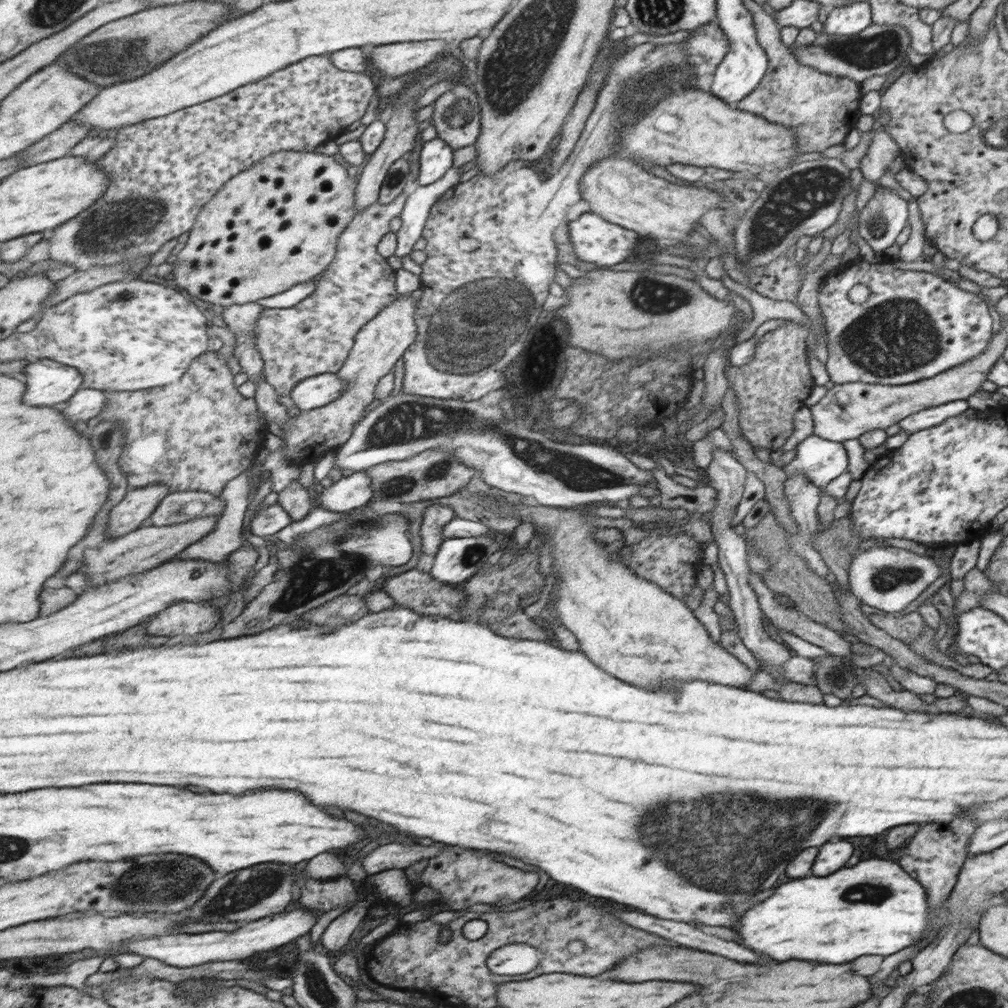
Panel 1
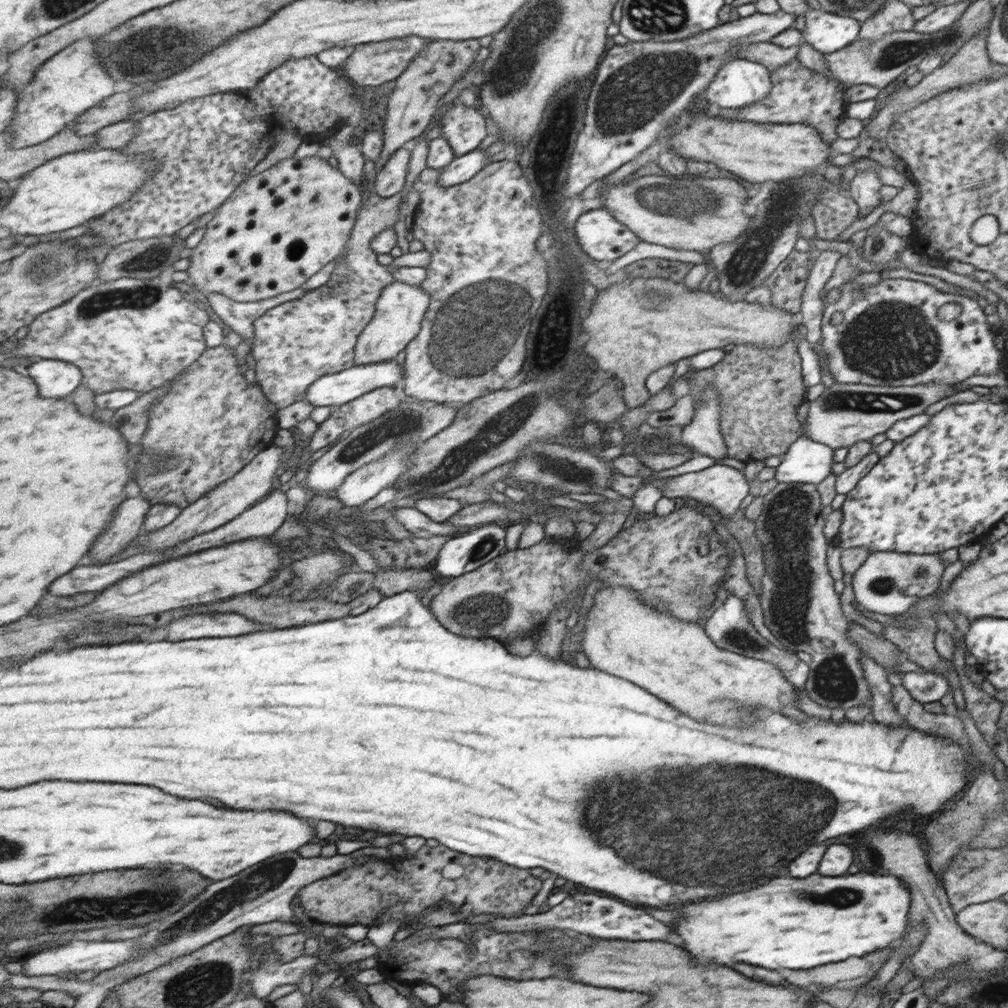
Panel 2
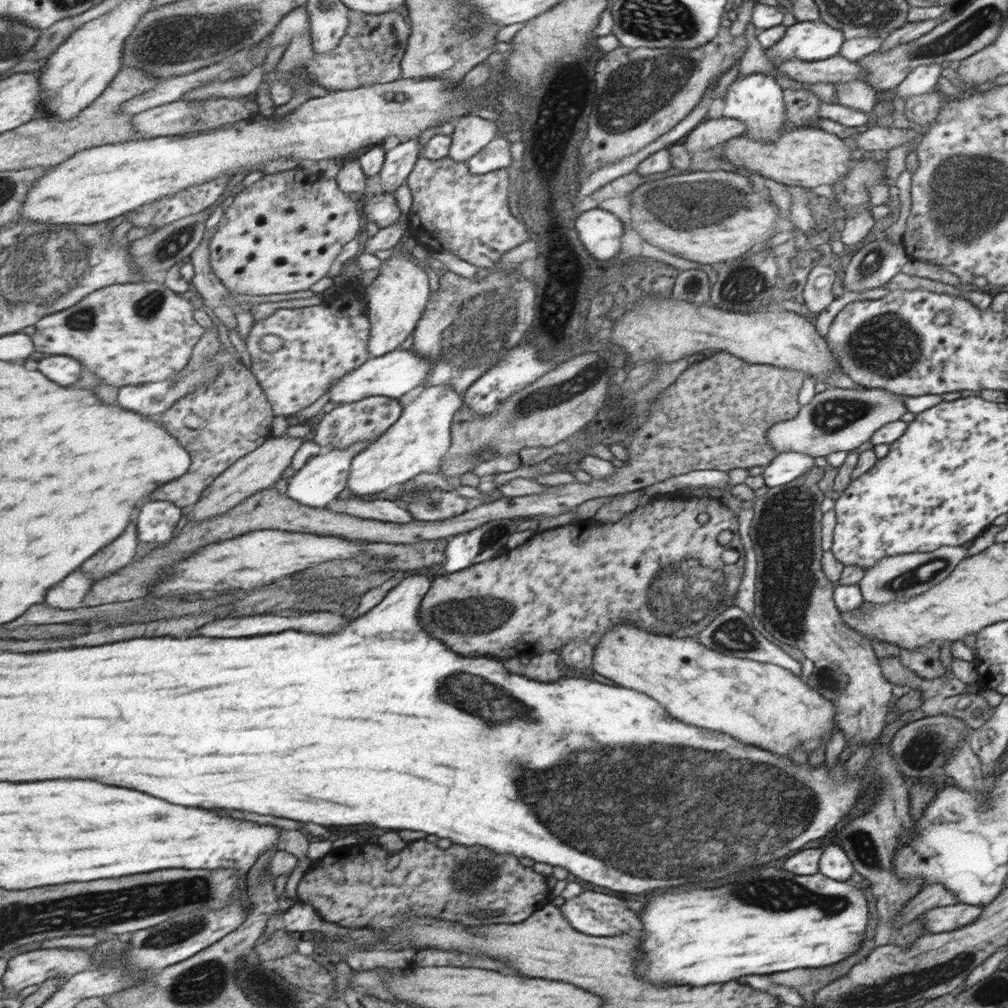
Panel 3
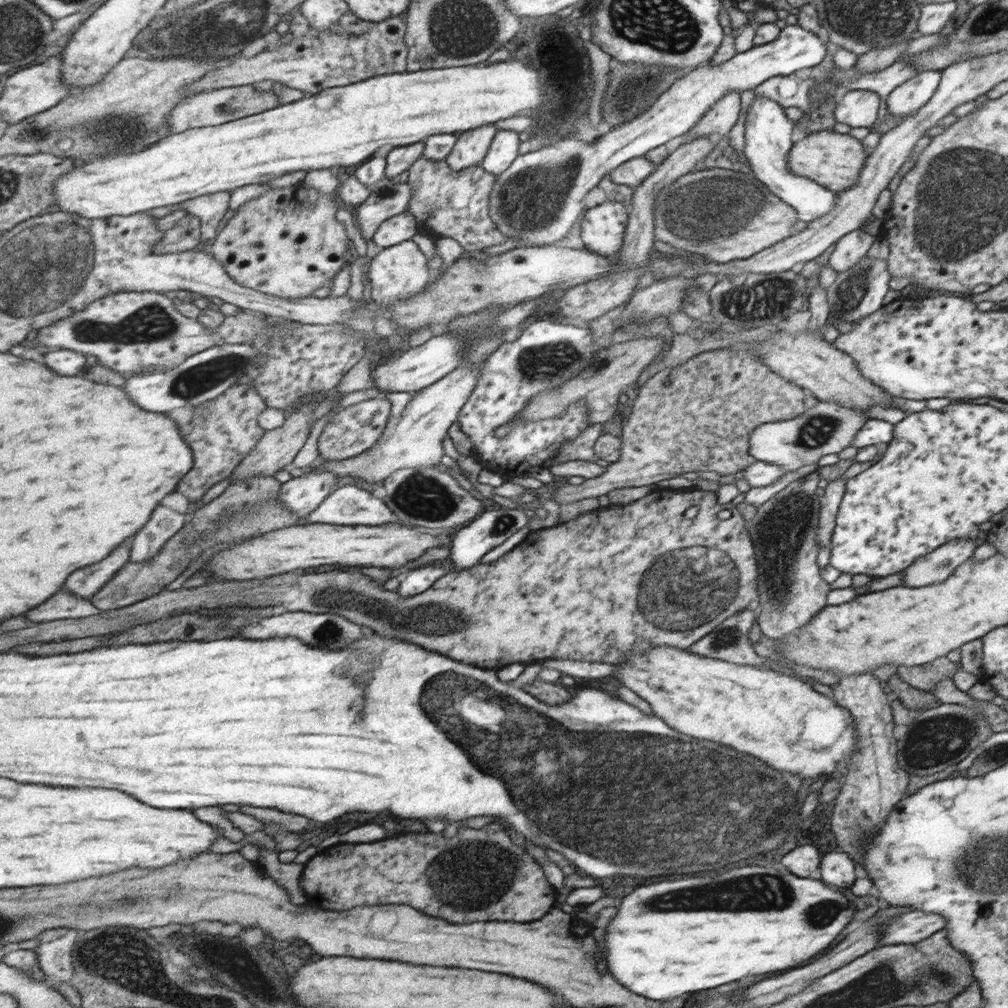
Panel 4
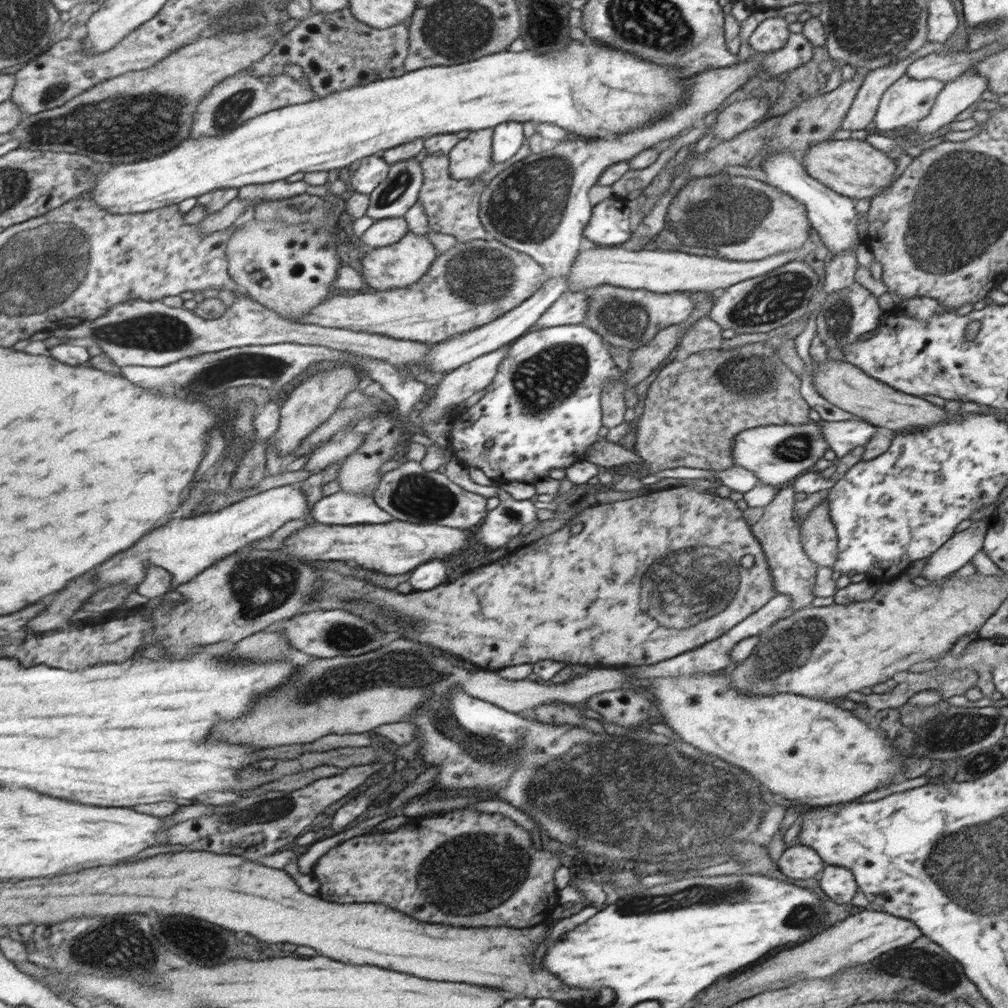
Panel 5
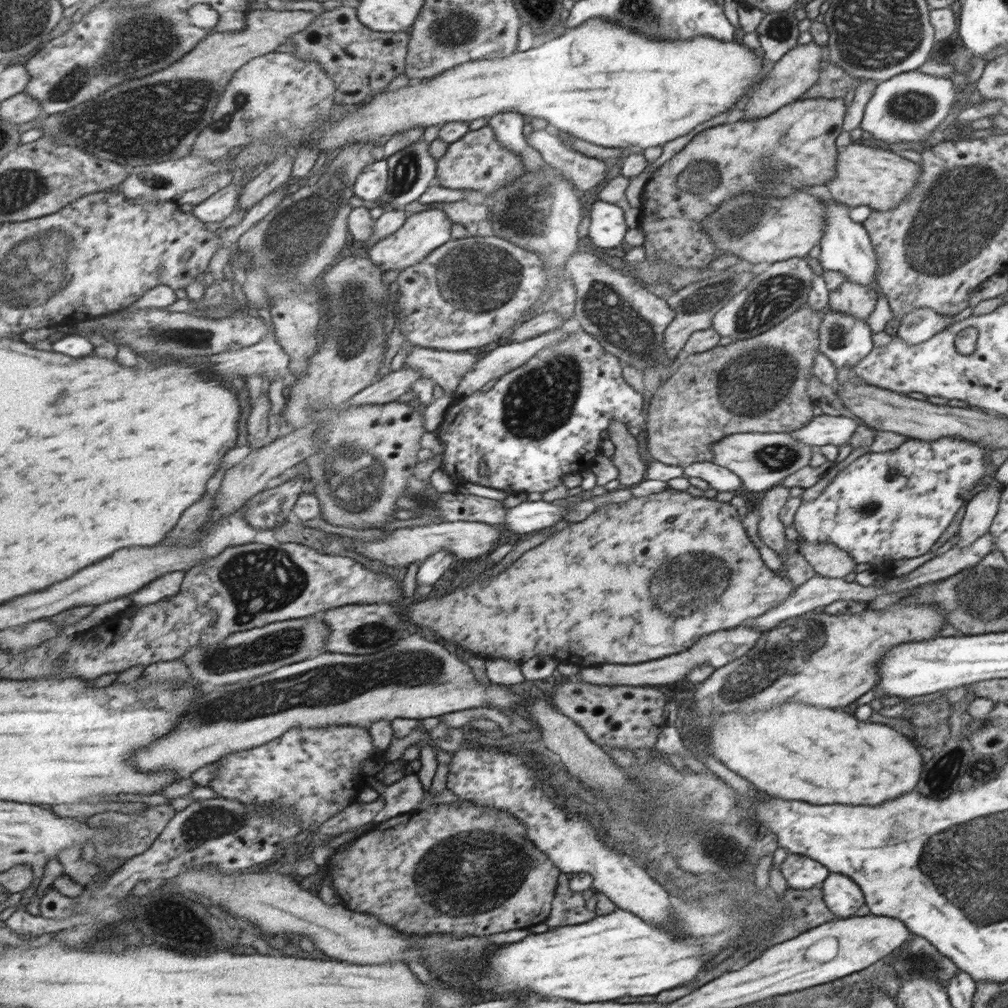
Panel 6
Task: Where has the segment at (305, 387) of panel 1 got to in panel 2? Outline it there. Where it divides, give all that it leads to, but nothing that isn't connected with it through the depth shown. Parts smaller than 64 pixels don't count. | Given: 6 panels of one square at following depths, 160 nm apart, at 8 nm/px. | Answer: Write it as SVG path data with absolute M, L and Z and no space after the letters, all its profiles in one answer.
M395 359L368 365L353 365L347 370L327 374L323 378L317 379L317 382L314 382L309 387L305 401L307 400L309 404L315 407L328 406L332 409L337 409L377 388L397 386L399 382L405 381L405 375L404 365L399 364Z

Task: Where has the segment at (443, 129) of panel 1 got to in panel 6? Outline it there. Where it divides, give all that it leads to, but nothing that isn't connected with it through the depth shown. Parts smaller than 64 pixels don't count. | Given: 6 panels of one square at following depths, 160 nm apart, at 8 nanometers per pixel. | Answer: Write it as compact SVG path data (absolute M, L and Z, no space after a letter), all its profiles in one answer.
M485 125L450 144L448 154L437 163L436 184L453 190L481 191L488 201L495 191L515 181L523 173L524 168L517 165L518 158L501 146L492 128Z

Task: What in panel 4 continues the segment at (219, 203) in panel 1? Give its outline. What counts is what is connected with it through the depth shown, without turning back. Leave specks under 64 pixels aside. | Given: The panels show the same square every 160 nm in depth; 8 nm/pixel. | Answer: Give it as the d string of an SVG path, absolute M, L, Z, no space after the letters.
M300 183L289 189L273 189L259 199L247 201L219 231L213 240L211 254L225 266L225 270L243 286L281 298L307 298L332 280L350 261L347 228L337 220L338 199L325 195Z

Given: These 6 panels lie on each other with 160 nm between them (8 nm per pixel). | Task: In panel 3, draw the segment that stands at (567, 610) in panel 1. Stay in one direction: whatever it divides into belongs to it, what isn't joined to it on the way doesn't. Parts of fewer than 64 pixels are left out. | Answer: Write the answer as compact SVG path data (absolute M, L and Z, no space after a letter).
M615 626L603 634L601 642L593 645L591 668L617 682L619 686L629 686L631 690L645 690L645 694L657 698L657 702L665 706L673 718L681 722L689 722L689 726L701 726L707 730L729 734L743 744L751 744L779 756L787 756L791 750L813 752L827 742L837 722L835 721L836 708L829 699L813 690L791 671L761 662L725 656L714 650L709 650L696 637L673 639L663 635L653 635L645 628L621 628Z

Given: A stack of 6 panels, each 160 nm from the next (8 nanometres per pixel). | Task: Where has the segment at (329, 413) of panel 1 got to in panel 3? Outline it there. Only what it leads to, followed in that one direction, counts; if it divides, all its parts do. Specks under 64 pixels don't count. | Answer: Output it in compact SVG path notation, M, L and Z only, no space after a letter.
M396 249L389 260L383 261L380 270L370 286L365 288L366 315L371 324L372 334L368 346L371 357L399 349L411 336L411 332L415 332L432 298L427 272L421 266L417 266L413 260L409 260L407 254Z

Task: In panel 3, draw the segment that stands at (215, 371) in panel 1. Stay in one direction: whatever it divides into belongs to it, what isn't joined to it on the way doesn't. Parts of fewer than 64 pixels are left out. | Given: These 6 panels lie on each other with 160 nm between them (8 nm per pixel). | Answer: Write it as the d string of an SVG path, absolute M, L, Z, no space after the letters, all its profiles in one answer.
M221 350L215 359L220 370L216 380L190 392L176 402L177 406L163 414L163 426L193 454L193 466L186 476L153 492L153 501L169 501L184 509L195 505L202 493L232 464L252 453L272 436L271 424L276 418L275 410L259 380L237 355L232 356Z

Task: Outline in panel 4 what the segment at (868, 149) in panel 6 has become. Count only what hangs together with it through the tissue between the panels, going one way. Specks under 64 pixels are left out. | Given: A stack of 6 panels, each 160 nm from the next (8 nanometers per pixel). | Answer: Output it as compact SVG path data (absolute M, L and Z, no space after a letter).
M814 127L807 131L807 136L797 143L793 143L787 153L787 170L808 178L822 188L835 194L848 190L858 183L860 171L868 159L871 150L863 149L863 144L848 134L838 134L829 131L818 131Z

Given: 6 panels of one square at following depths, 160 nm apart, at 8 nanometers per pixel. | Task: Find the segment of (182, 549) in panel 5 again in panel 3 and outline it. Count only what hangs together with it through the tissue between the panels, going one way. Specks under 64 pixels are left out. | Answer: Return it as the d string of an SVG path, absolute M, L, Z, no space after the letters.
M373 441L356 442L349 446L349 448L344 448L343 450L333 448L329 453L309 458L306 464L294 472L293 476L289 479L290 483L288 484L286 494L301 504L313 508L328 507L348 487L353 457L363 452L371 443Z

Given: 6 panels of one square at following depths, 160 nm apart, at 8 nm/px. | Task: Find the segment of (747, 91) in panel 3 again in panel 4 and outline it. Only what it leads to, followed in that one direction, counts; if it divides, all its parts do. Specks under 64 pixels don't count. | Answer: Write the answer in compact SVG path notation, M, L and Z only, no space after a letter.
M757 96L747 109L744 121L745 148L743 156L747 159L748 170L759 178L768 191L781 198L781 202L796 210L798 220L811 222L824 214L827 214L836 205L836 194L826 190L808 180L808 178L789 174L787 170L787 153L791 149L791 130L794 122L788 120L783 112L783 106L779 106L774 100Z

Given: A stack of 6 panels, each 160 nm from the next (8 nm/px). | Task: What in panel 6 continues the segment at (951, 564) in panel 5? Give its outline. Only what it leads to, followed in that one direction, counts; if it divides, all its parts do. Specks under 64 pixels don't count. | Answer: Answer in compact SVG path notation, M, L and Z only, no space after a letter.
M990 484L977 493L965 506L963 518L958 526L955 547L963 548L988 532L993 522L1001 490Z

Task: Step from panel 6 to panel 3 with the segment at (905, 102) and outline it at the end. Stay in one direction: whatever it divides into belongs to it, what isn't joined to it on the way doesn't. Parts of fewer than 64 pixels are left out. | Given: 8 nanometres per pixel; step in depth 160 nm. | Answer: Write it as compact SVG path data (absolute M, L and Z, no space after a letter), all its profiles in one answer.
M922 64L916 66L905 78L893 88L894 96L897 98L909 98L917 94L929 93L936 86L937 78L941 75L944 65Z

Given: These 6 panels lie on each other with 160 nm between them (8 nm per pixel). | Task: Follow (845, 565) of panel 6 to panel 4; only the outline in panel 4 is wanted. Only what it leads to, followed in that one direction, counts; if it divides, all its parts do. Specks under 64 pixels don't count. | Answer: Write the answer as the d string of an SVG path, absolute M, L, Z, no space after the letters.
M837 478L828 482L824 488L824 494L820 500L820 512L818 514L819 528L816 530L816 538L820 539L820 545L830 546L832 530L835 528L836 514L839 512L839 504L844 496L847 480Z

